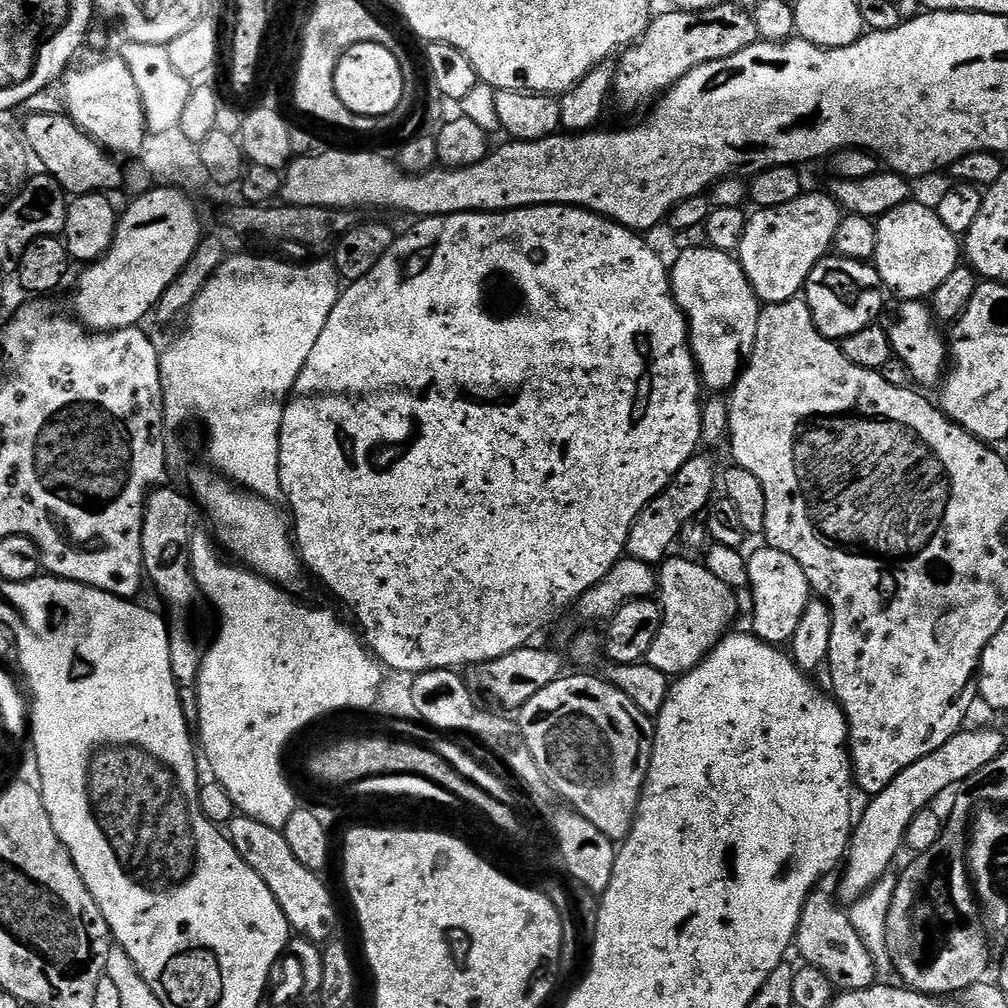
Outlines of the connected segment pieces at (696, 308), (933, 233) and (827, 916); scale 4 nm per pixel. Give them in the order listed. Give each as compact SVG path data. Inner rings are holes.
M711 246L703 247L685 247L678 262L674 263L670 270L672 297L688 319L688 343L692 345L692 356L696 360L701 385L709 393L727 393L735 385L756 341L762 302L754 294L739 259L733 253Z
M909 202L890 210L885 216L876 220L878 230L878 250L874 266L880 275L881 285L889 293L893 292L896 300L922 300L927 301L946 282L949 274L954 274L956 268L962 264L961 241L946 226L942 226L942 218L938 218L935 207Z
M814 890L810 893L802 906L794 941L795 951L800 951L800 956L804 959L801 961L807 967L822 970L833 989L840 992L866 990L871 984L877 983L877 957L873 956L872 951L866 946L860 932L854 930L851 915L841 907L837 897L833 893L832 897L830 893L820 891Z

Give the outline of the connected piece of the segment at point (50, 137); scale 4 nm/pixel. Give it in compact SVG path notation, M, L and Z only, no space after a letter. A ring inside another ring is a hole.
M67 115L32 116L22 128L22 136L30 149L31 155L40 159L45 173L57 180L60 187L68 194L83 194L108 188L120 188L124 180L139 194L149 187L150 177L143 167L137 166L125 174L120 169L121 161L109 154L96 141L91 140ZM120 163L120 164L119 164Z

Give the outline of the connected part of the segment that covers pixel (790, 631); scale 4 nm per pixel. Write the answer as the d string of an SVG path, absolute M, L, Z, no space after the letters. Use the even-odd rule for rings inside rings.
M761 546L753 556L749 555L747 562L748 588L752 592L751 631L768 644L787 645L794 638L794 630L798 630L798 622L802 622L802 614L806 614L806 606L814 596L806 570L802 570L790 554L767 546Z

